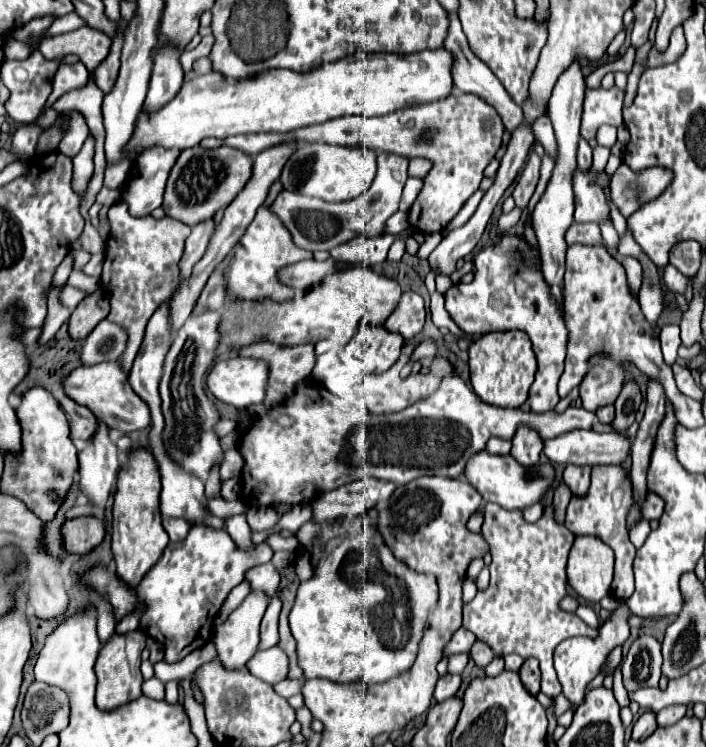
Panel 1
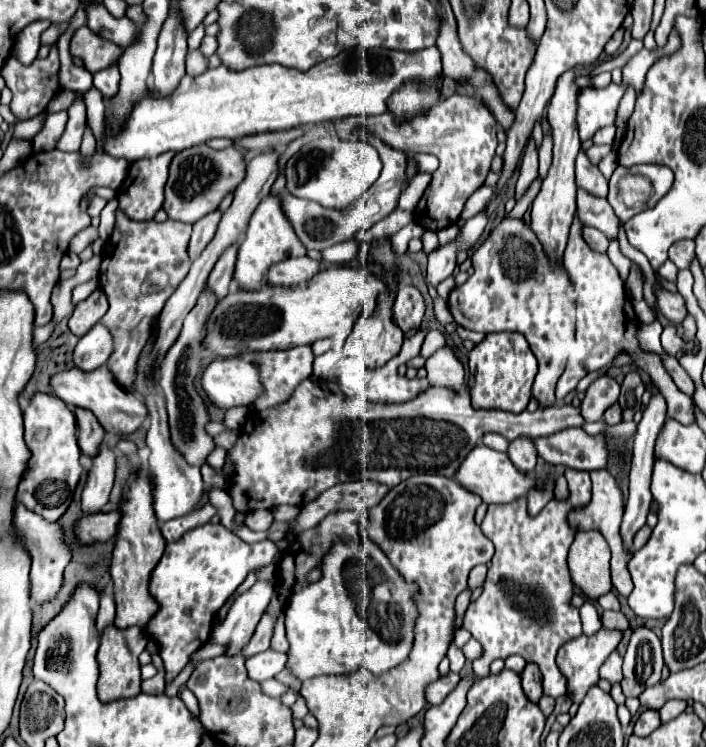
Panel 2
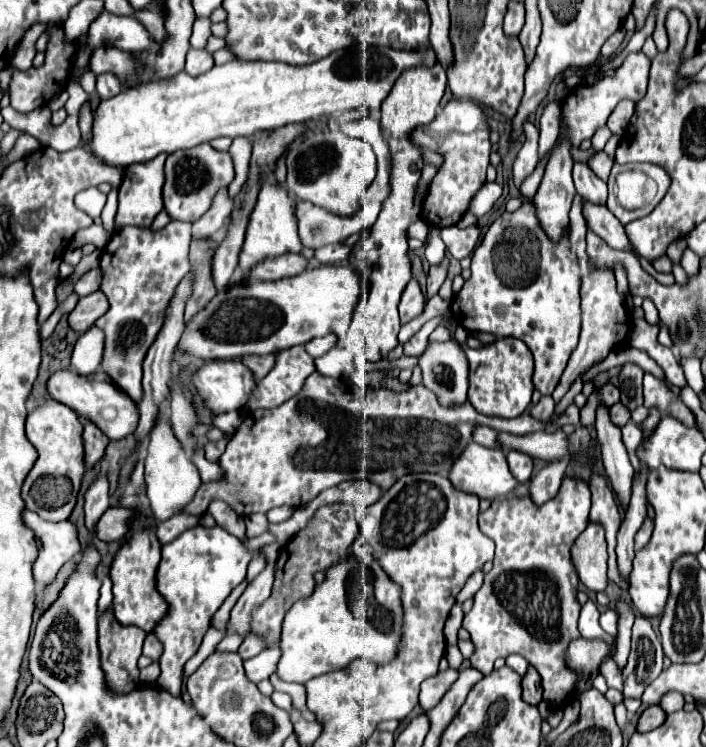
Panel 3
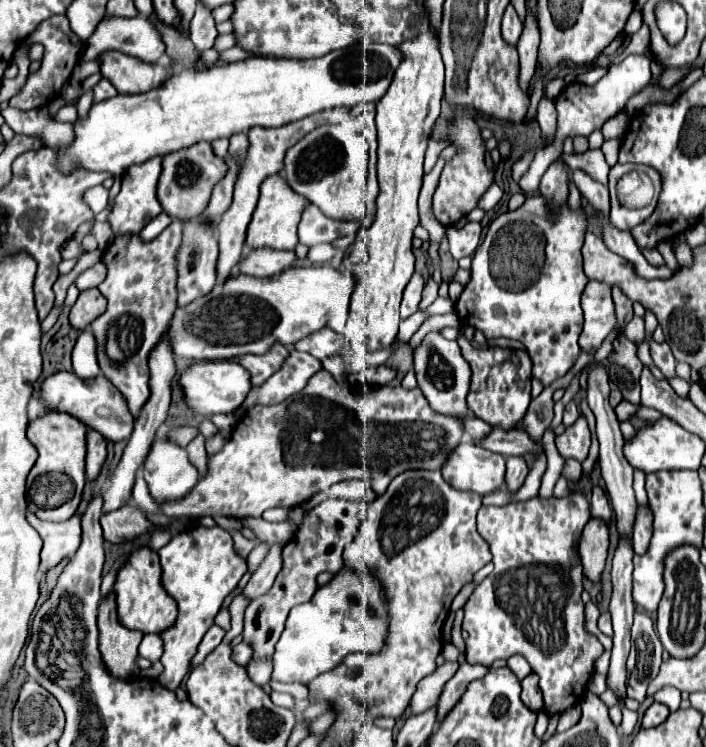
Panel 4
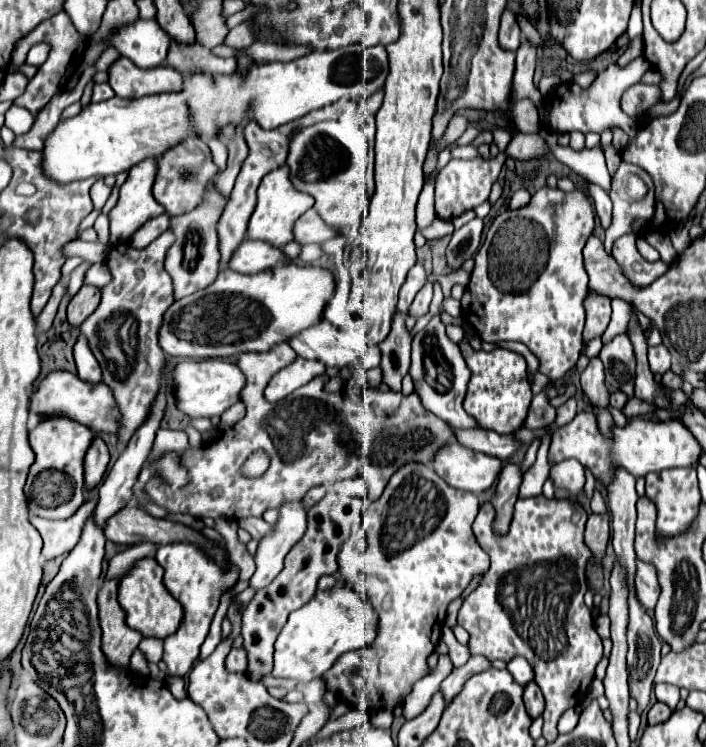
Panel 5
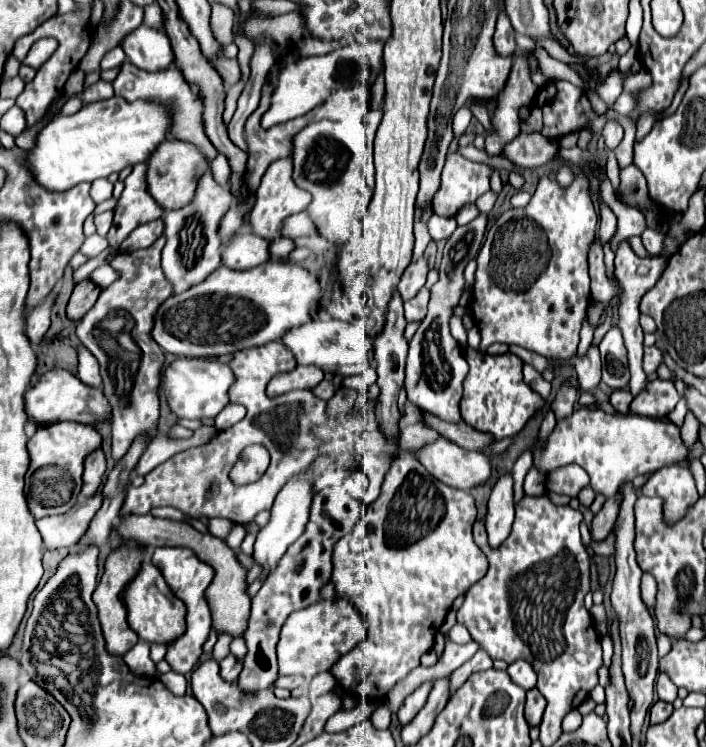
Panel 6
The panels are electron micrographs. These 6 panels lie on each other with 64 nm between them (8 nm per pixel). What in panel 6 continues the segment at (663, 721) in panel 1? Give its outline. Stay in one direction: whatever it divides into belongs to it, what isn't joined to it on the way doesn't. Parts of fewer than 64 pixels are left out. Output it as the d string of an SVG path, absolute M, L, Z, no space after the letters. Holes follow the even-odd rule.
M658 674L656 678L656 692L658 692L658 698L664 700L664 702L674 702L676 700L676 692L678 688L674 686L674 682L666 676L666 674Z

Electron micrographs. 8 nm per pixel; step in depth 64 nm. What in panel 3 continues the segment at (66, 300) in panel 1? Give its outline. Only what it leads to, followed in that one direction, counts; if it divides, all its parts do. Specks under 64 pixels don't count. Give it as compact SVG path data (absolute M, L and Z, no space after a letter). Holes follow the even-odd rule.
M94 268L94 270L86 272L86 274L74 284L74 290L76 290L78 296L92 294L94 290L100 288L100 280L102 280L102 270L100 270L100 268Z

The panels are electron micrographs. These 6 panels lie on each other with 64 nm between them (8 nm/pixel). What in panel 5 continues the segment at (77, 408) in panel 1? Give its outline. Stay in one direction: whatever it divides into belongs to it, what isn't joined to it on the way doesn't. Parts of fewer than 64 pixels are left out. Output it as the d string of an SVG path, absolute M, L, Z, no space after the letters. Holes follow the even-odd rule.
M96 436L84 458L84 482L86 482L88 490L92 490L94 486L98 486L102 482L108 460L110 460L110 454L108 454L106 444Z

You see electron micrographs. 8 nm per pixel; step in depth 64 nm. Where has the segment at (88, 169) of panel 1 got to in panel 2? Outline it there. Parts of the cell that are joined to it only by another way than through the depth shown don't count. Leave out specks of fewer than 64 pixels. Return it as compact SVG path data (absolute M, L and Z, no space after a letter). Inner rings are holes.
M86 124L86 128L84 128L84 138L82 138L82 148L80 148L80 152L84 152L84 154L88 156L88 154L92 154L94 150L96 150L96 138L94 138L94 134L92 134L90 126Z

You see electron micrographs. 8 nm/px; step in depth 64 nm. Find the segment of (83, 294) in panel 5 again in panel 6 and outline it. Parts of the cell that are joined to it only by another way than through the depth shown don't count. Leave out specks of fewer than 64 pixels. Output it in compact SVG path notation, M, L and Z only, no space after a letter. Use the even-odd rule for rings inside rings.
M90 278L78 282L78 284L74 286L74 292L72 292L70 302L68 302L68 308L66 308L68 318L78 322L78 320L94 306L94 302L96 302L98 296L100 296L100 290L102 290L102 288L96 286Z

